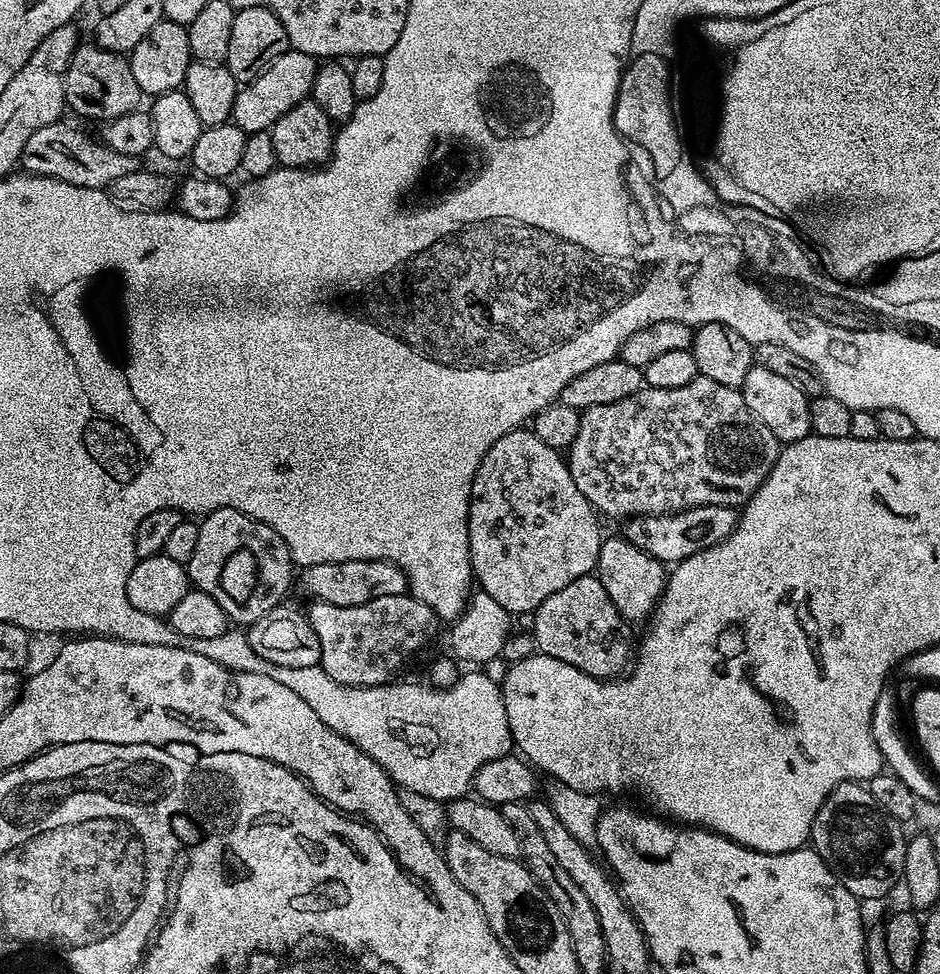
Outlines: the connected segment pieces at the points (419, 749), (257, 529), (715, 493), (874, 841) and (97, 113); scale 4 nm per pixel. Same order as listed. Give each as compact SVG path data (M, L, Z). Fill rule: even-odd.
M229 630L218 634L218 638L190 638L183 637L183 647L194 650L210 662L218 662L218 666L226 666L235 672L253 672L254 674L266 674L274 678L274 682L282 682L302 702L307 702L310 710L330 726L342 738L349 740L354 746L358 746L369 754L372 752L372 736L376 736L376 744L380 740L396 740L396 760L392 760L392 752L388 752L387 770L393 783L397 787L415 790L418 794L425 794L441 802L451 802L460 799L469 793L475 780L477 770L490 760L509 755L514 748L512 735L510 734L509 719L506 718L503 689L488 678L483 671L466 672L448 688L437 688L428 684L410 684L408 682L389 682L379 684L377 687L346 686L334 682L330 674L321 668L319 664L314 666L278 666L274 662L266 662L258 654L254 654L254 646L250 646L247 635L240 630Z
M233 508L207 513L199 525L194 558L186 565L195 591L210 594L236 626L251 626L262 614L285 603L284 595L294 584L294 565L286 542L277 532Z
M697 374L686 386L677 386L674 390L658 390L647 386L639 388L630 398L621 398L618 402L606 402L602 406L590 406L580 412L578 434L574 442L566 450L566 459L570 478L574 478L574 486L578 486L581 494L586 494L586 502L590 502L601 517L620 516L663 516L666 512L681 512L694 506L730 506L736 508L747 504L752 493L762 486L762 482L770 474L774 462L778 462L782 445L774 434L746 406L740 389L722 386L722 382L713 382L710 378Z
M847 780L839 784L822 802L812 823L811 847L830 866L830 870L861 902L880 900L892 887L897 887L904 874L906 858L905 825L895 820L878 802L863 783Z
M95 42L81 43L72 55L72 61L64 75L64 102L71 111L73 108L78 115L85 116L88 120L107 122L122 114L137 111L141 107L140 100L142 101L142 93L134 78L134 70L130 70L128 65L127 55L99 48Z

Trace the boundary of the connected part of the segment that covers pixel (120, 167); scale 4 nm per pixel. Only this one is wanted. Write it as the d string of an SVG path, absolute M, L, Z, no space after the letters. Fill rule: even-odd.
M57 122L50 126L42 126L26 142L20 155L23 171L33 176L49 176L62 182L70 182L74 186L107 189L118 178L137 171L138 160L135 156L118 154L118 150L110 150L103 139L87 136L80 128L71 128L65 122Z

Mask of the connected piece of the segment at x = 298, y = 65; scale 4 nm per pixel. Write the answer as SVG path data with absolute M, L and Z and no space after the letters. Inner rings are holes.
M283 52L258 78L247 81L237 91L234 98L234 110L232 111L231 123L237 124L246 134L254 132L267 132L298 102L309 99L312 95L312 83L316 78L317 61L310 54L301 52Z

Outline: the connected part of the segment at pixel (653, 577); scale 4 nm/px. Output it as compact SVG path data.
M616 534L613 540L605 539L600 546L600 562L598 575L602 586L606 586L606 594L610 594L610 602L624 617L625 621L647 621L660 600L666 579L665 565L652 556L647 556L638 546L634 546L623 535Z

